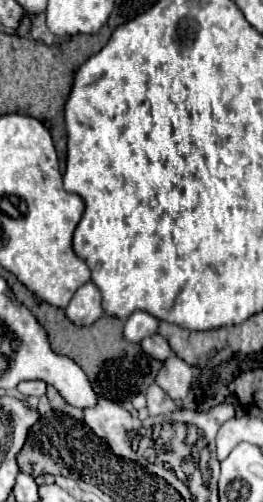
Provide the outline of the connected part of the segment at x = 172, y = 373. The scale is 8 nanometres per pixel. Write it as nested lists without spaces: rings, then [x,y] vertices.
[[[170,357],[164,361],[160,373],[156,375],[156,383],[166,391],[168,397],[176,399],[186,399],[192,383],[192,367],[186,365],[178,357]]]

